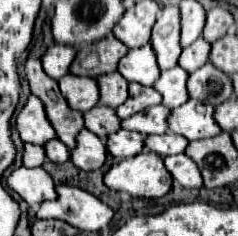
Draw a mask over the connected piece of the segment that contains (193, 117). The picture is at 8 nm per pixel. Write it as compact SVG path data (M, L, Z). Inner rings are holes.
M189 100L183 106L171 110L169 116L169 132L185 136L187 140L203 140L213 138L221 132L219 124L213 118L215 106L207 102Z

